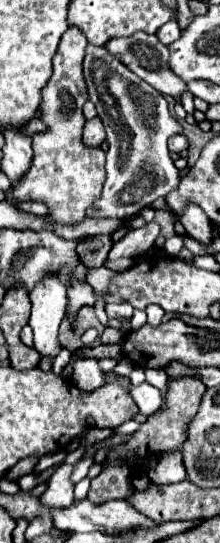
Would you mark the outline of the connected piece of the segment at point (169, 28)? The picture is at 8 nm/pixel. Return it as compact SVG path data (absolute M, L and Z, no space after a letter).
M171 20L171 22L167 22L165 26L161 26L161 30L157 32L157 38L167 46L167 44L175 42L175 40L179 38L179 34L181 34L181 30L179 30L177 20Z

